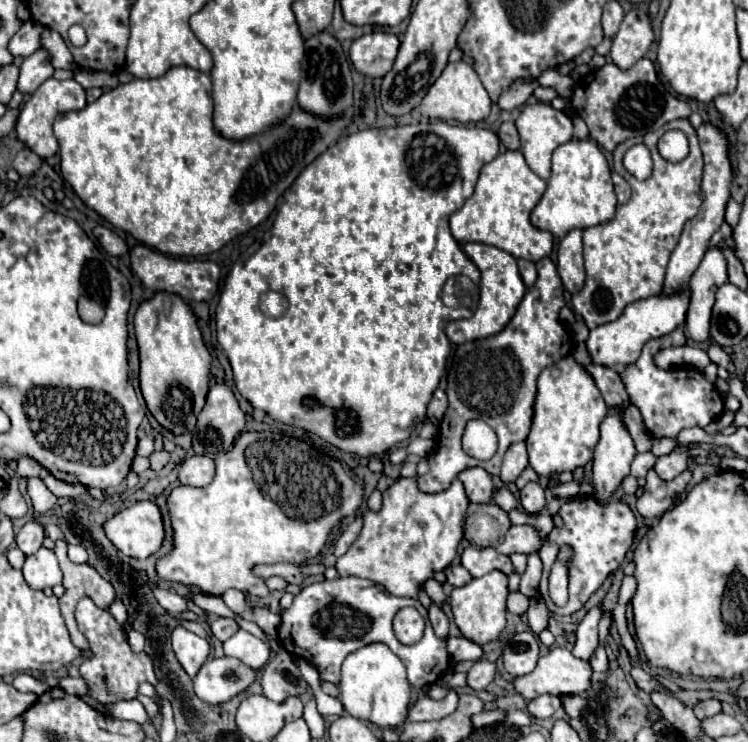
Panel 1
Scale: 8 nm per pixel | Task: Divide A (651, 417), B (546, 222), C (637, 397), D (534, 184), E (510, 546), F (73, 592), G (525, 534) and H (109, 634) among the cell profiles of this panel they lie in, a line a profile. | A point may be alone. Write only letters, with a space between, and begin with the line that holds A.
A C
B
D
E G
F
H

